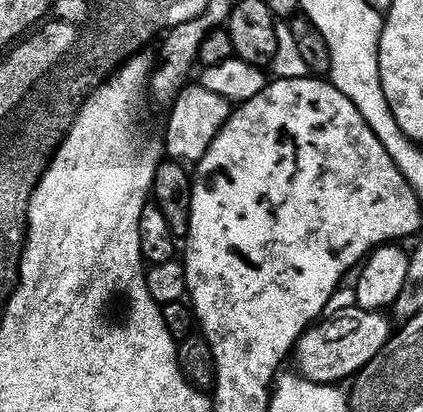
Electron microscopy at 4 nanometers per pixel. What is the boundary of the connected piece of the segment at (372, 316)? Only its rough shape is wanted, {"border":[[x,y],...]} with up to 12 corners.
{"border":[[356,305],[307,326],[298,373],[352,378],[390,342],[380,310]]}

